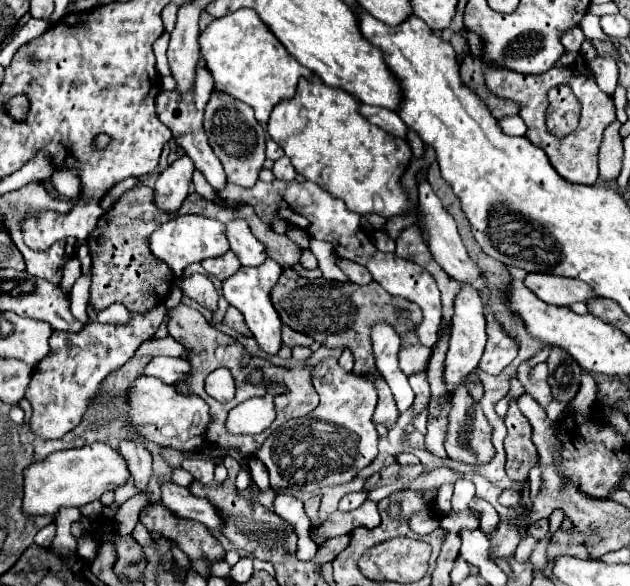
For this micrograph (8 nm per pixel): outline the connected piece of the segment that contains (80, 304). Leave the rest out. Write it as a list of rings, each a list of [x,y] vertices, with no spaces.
[[[82,273],[80,279],[74,283],[74,289],[70,291],[70,297],[72,297],[72,315],[78,321],[82,321],[82,323],[88,323],[88,313],[86,313],[88,289],[90,289],[90,275]]]

